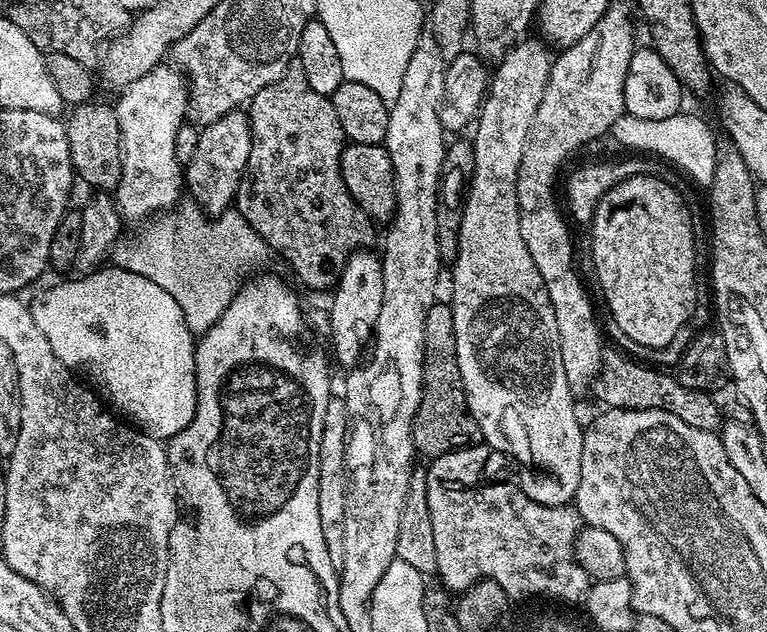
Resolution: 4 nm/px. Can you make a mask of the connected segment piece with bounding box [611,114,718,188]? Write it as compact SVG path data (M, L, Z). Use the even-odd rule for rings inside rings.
M625 114L618 118L618 122L614 122L611 135L616 136L618 143L625 144L628 148L637 148L637 153L651 154L653 157L663 158L670 165L679 166L691 181L693 179L702 188L711 187L716 169L717 137L712 137L712 132L702 117L684 115L647 120Z

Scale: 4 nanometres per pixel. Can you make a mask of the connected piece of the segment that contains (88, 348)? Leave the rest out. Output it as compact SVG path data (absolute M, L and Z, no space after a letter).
M101 266L95 272L77 275L77 280L64 280L46 289L40 301L31 305L32 317L34 322L38 322L38 330L46 334L50 350L58 354L65 366L95 385L99 395L117 413L125 412L120 414L135 427L148 432L156 440L167 442L186 430L196 413L194 333L188 328L182 306L178 306L178 302L174 302L158 282L119 266L108 267Z

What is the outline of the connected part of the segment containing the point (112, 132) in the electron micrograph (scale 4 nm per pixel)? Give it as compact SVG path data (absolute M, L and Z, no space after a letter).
M96 103L77 104L67 113L68 149L75 175L79 179L81 176L92 190L110 192L120 181L124 151L120 149L120 126L115 107L111 103Z

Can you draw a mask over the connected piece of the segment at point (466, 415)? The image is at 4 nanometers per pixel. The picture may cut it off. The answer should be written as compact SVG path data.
M447 303L432 305L428 311L427 330L424 397L412 423L412 437L421 457L435 458L459 448L470 448L473 444L481 443L482 437L478 422L470 414L464 397L462 374L458 370L454 318Z

